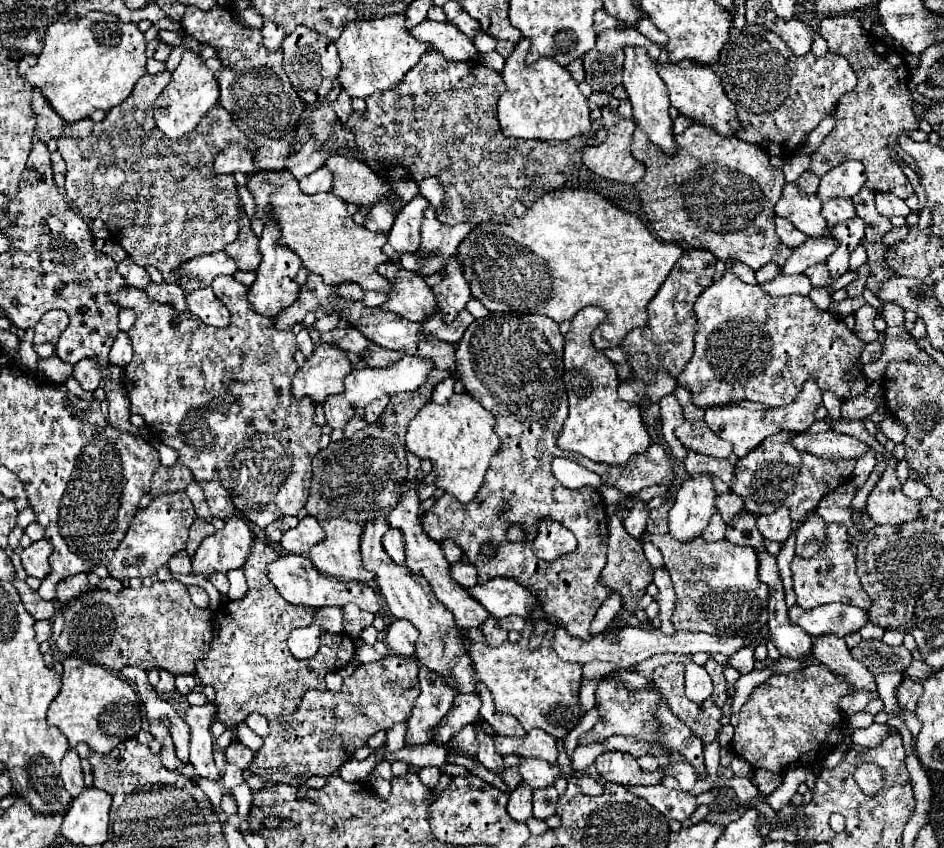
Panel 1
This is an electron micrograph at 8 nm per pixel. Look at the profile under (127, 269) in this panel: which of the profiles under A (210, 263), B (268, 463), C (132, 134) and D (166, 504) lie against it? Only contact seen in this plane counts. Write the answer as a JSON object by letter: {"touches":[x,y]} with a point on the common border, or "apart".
{"A":"apart","B":{"touches":[134,286]},"C":{"touches":[135,261]},"D":"apart"}

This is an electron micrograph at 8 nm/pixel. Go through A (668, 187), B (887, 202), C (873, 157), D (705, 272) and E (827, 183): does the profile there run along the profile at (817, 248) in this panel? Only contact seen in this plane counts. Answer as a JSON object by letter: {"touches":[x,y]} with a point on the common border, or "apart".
{"A":{"touches":[786,258]},"B":"apart","C":"apart","D":"apart","E":"apart"}

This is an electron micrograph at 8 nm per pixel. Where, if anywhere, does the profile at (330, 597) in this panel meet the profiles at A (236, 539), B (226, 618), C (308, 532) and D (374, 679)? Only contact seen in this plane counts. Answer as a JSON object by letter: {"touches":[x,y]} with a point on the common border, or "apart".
{"A":"apart","B":{"touches":[280,593]},"C":{"touches":[297,553]},"D":"apart"}

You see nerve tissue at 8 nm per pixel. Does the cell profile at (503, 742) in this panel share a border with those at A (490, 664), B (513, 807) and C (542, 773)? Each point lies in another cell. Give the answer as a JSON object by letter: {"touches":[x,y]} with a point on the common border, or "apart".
{"A":{"touches":[544,731]},"B":"apart","C":{"touches":[539,758]}}

